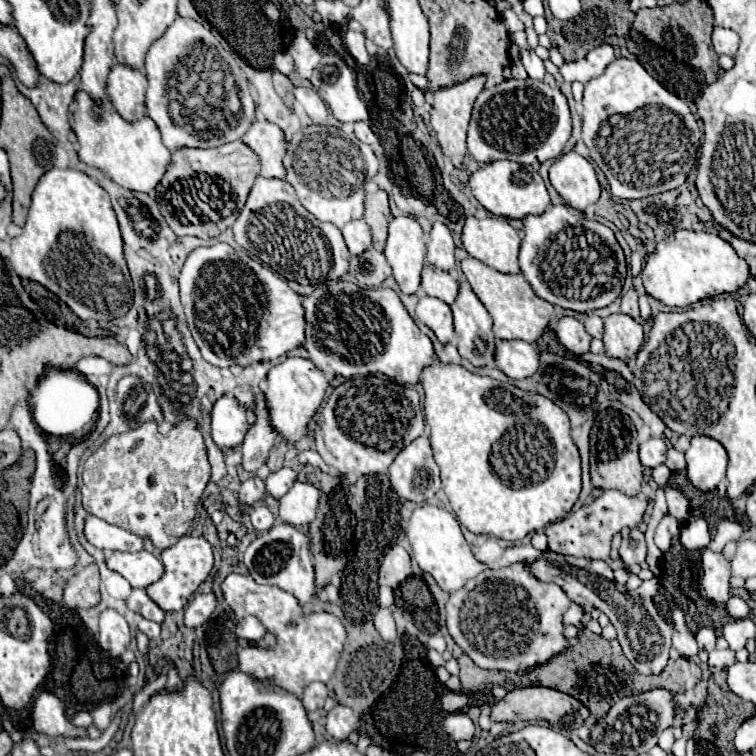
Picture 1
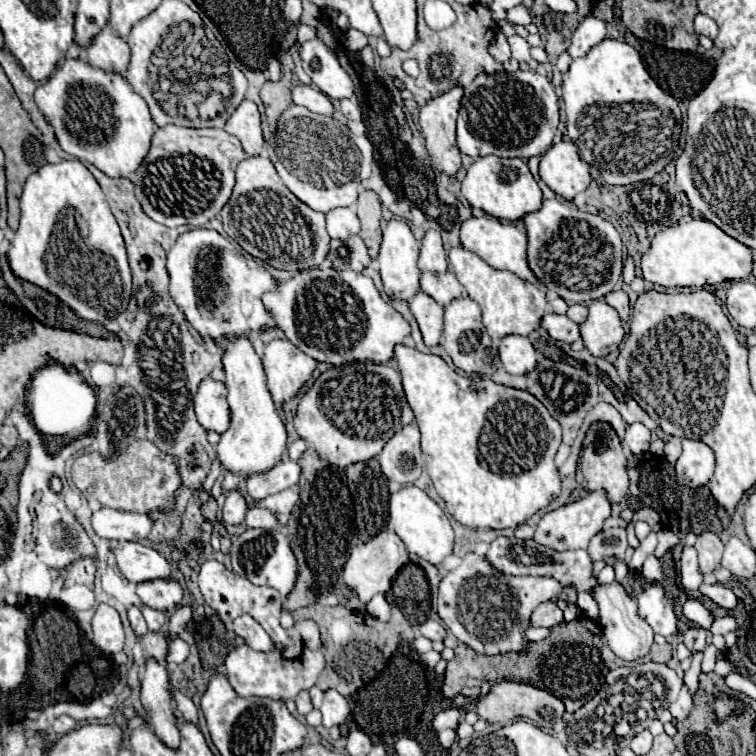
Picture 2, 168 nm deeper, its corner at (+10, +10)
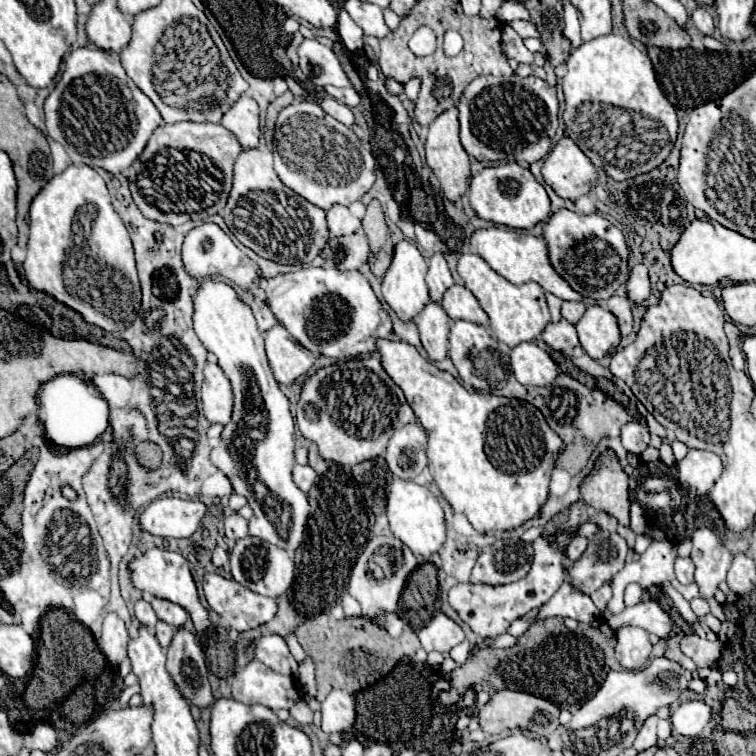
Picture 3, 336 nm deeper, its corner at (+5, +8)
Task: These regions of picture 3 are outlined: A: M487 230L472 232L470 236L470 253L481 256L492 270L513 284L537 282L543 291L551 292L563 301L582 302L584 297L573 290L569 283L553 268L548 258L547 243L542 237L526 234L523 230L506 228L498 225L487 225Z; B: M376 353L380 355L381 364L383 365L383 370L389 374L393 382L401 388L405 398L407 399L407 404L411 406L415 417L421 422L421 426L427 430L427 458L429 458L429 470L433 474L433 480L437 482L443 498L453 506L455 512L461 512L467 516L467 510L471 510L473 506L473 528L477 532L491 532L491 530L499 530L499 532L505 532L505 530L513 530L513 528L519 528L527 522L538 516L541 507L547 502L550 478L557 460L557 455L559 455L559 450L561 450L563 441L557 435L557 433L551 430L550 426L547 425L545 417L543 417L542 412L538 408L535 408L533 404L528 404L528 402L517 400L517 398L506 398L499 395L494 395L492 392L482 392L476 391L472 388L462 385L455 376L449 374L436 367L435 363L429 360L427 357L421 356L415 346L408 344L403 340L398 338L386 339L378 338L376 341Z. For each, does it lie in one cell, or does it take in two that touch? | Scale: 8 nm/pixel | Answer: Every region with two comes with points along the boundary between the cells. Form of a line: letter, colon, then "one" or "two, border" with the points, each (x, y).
A: one
B: one

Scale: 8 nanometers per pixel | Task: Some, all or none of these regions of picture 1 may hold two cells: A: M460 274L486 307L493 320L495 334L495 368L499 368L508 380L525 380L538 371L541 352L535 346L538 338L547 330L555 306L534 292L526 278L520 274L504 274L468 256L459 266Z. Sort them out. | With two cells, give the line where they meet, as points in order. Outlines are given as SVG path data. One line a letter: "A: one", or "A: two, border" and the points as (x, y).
A: two, border (496, 340), (498, 338), (517, 338), (534, 344)

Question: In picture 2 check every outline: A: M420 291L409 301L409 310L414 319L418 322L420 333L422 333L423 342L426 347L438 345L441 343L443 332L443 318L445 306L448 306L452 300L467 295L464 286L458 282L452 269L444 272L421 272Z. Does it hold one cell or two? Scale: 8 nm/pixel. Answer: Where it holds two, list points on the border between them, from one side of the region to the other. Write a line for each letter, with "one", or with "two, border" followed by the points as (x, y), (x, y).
A: two, border (421, 290), (425, 291), (444, 307)

